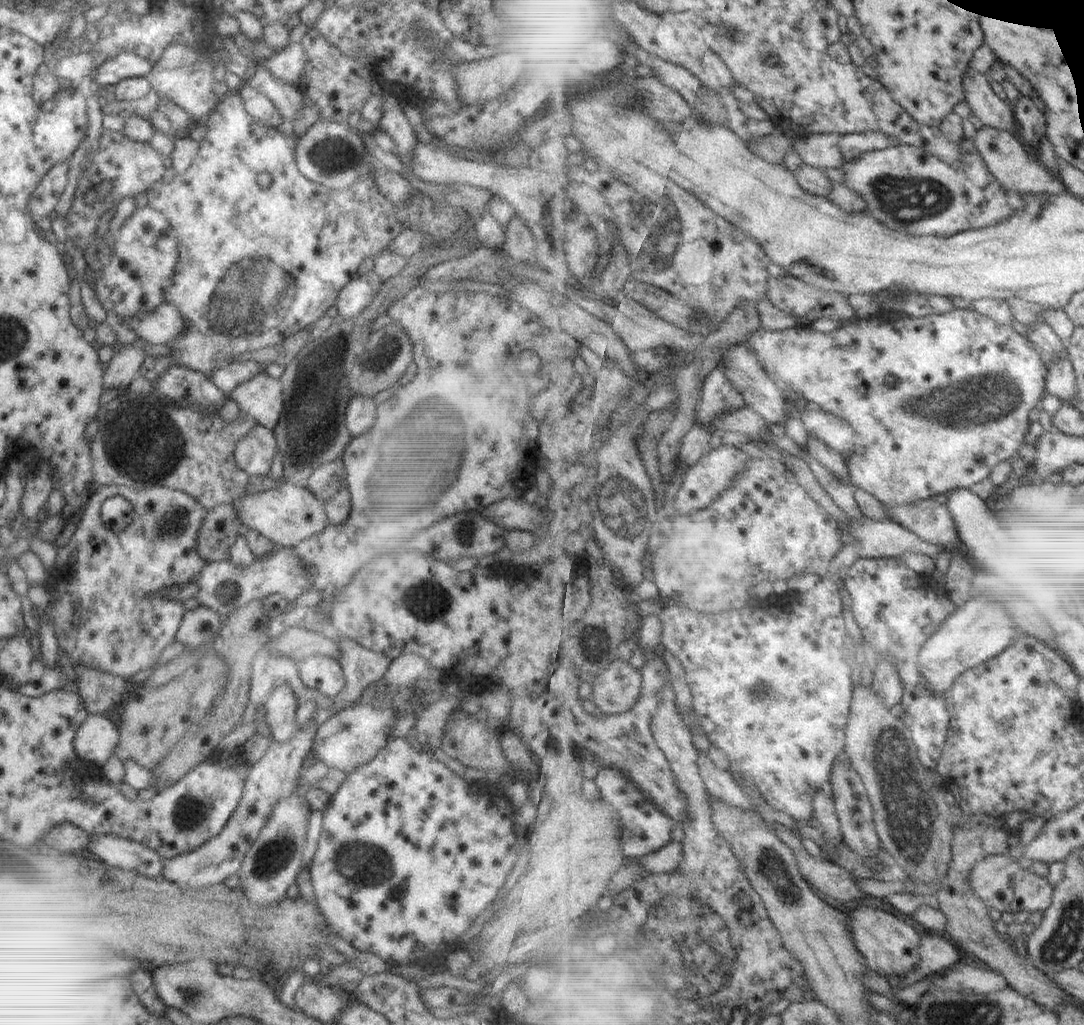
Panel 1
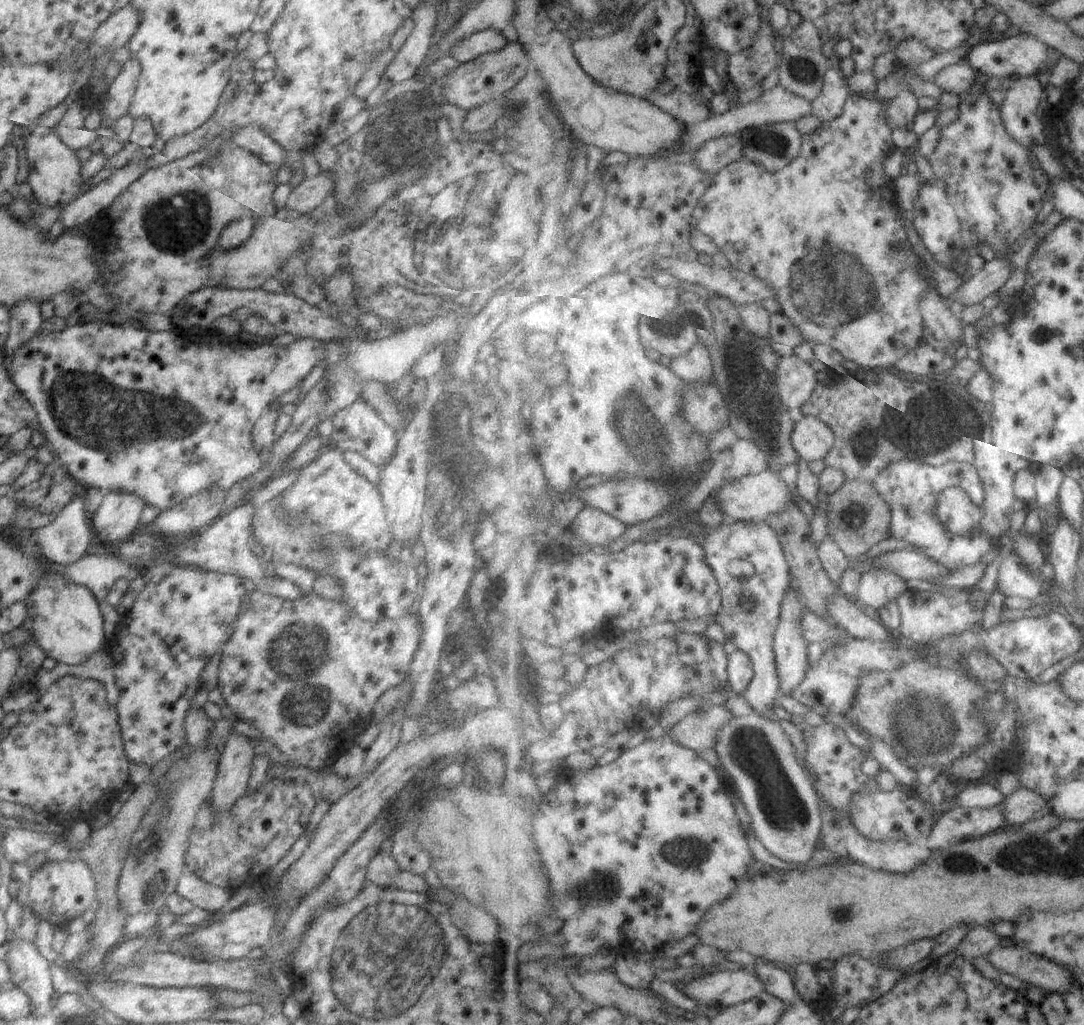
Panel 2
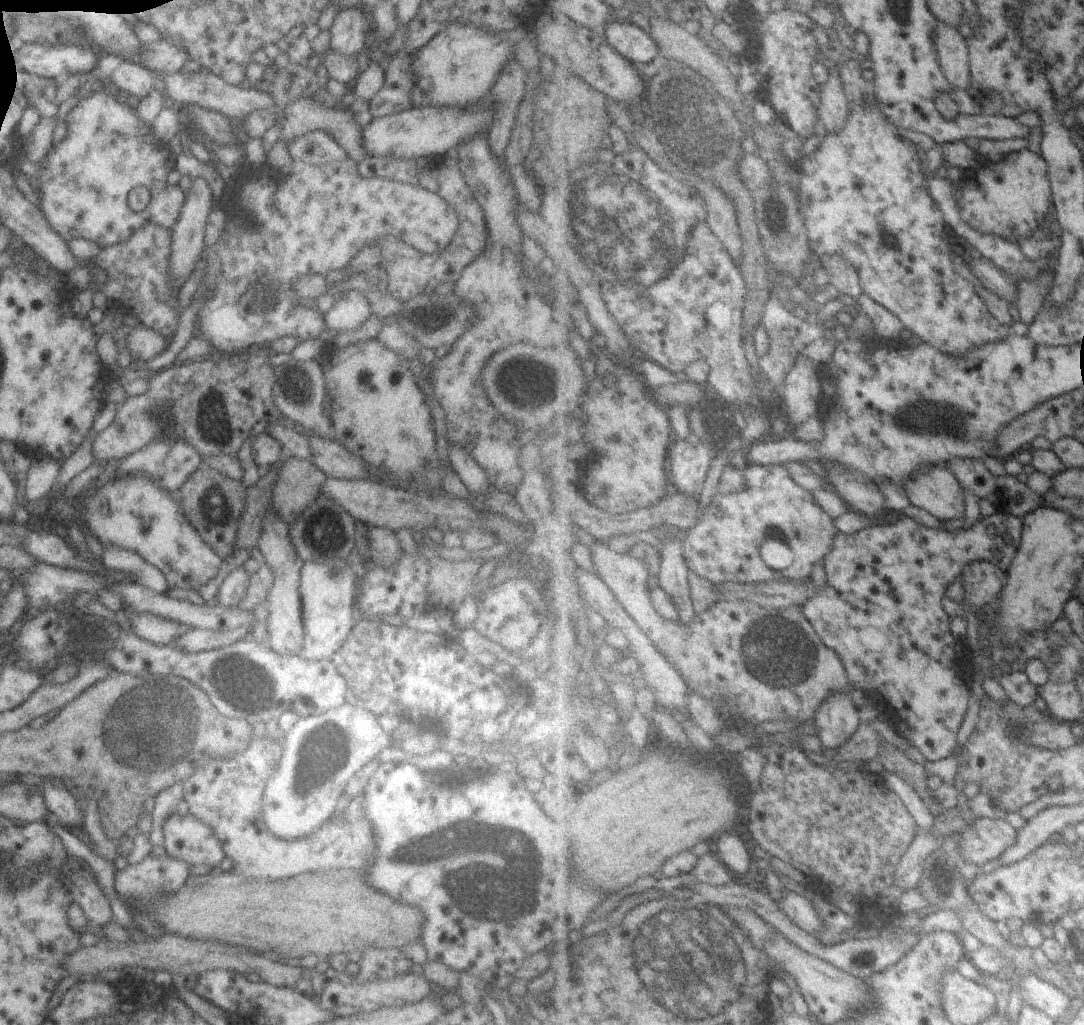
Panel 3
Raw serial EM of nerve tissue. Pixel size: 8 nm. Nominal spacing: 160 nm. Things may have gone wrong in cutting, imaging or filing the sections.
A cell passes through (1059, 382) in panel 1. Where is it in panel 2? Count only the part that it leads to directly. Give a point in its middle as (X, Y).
(24, 318)

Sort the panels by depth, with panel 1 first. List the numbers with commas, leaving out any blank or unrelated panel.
1, 2, 3

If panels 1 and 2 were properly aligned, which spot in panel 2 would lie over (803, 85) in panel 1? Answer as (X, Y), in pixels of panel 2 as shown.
(294, 104)

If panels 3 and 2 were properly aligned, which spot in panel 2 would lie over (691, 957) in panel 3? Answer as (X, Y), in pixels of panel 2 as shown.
(382, 954)

